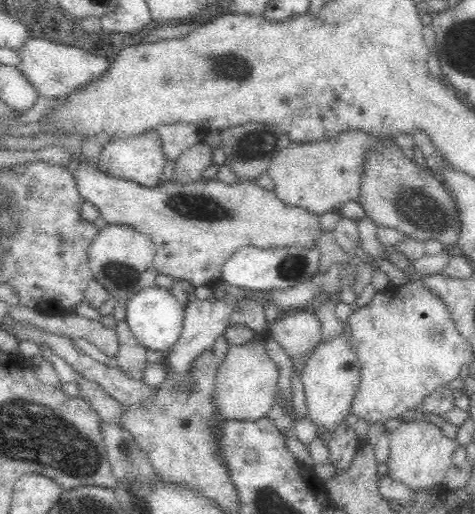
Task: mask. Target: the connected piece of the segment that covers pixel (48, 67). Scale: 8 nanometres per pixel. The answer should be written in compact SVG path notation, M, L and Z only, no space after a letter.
M28 36L17 51L19 54L17 69L37 90L39 96L48 99L65 97L71 92L88 88L96 80L104 78L112 66L110 57L88 52L80 46L56 44L38 37Z

